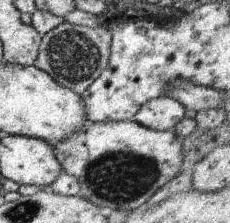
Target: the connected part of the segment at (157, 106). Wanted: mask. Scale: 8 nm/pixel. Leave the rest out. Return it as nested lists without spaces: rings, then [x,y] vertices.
[[[159,96],[144,103],[135,114],[135,121],[152,130],[173,130],[184,118],[186,107],[173,97]]]

